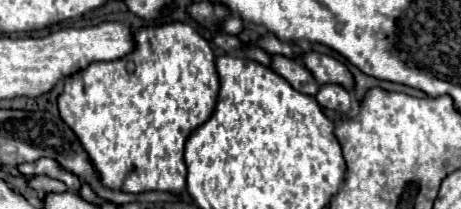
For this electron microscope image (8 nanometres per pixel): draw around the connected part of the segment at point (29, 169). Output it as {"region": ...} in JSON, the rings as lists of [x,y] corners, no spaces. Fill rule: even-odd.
{"region":[[[40,158],[30,164],[18,164],[18,170],[24,176],[50,176],[50,178],[62,180],[64,184],[72,186],[72,190],[80,188],[80,180],[76,176],[72,176],[70,172],[64,172],[64,168],[60,168],[60,164],[56,164],[56,160]]]}

